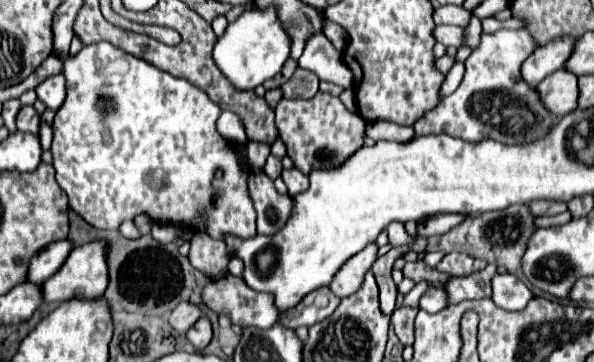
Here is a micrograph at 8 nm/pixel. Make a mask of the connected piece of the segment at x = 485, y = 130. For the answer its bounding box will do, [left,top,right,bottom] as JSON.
[416,29,558,145]

